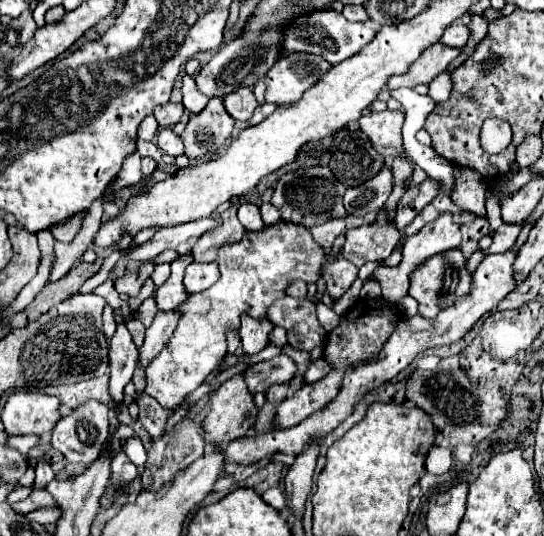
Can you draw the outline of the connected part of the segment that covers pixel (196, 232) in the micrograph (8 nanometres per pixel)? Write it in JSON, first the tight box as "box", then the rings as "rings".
{"box":[129,216,221,260],"rings":[[[209,216],[205,220],[195,220],[189,224],[163,228],[149,242],[145,242],[143,246],[137,246],[133,252],[129,252],[129,260],[143,260],[143,258],[161,254],[163,250],[175,250],[179,244],[193,240],[193,238],[201,238],[205,232],[217,228],[219,224],[221,224],[221,220]]]}

